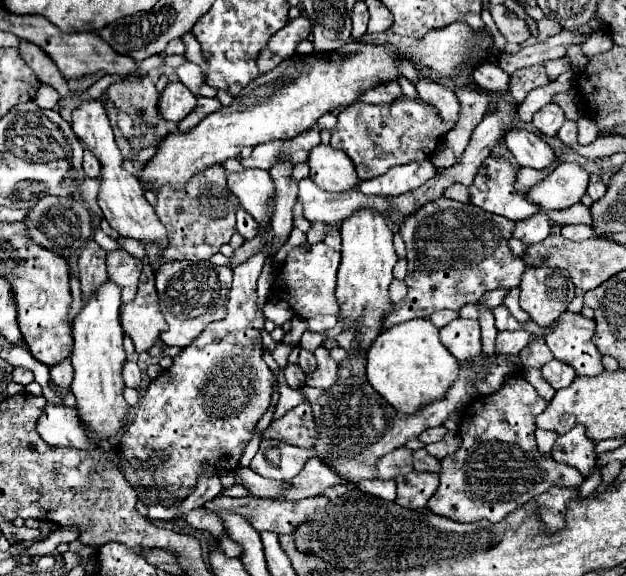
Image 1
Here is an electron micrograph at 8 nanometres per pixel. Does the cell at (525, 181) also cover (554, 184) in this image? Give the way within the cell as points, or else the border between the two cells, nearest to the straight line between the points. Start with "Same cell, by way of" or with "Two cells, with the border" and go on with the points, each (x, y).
Two cells, with the border (527, 191), (530, 188), (532, 188), (534, 184), (537, 184), (541, 179), (544, 179), (547, 175), (550, 175), (562, 163)

